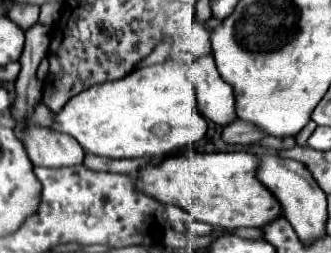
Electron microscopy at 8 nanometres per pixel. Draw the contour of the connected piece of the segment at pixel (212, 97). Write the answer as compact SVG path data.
M211 54L199 58L191 64L189 80L197 88L199 110L207 120L211 120L219 126L227 126L237 118L233 88L219 76Z

